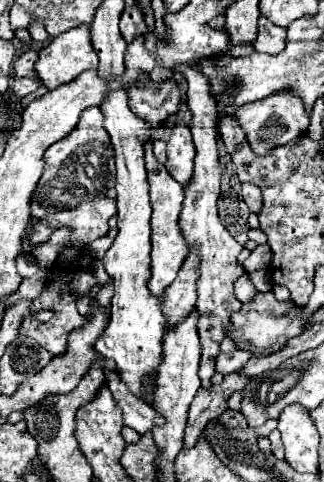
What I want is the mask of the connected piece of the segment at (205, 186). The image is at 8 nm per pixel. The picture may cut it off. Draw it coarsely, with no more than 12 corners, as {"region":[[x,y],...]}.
{"region":[[193,64],[187,78],[195,174],[179,214],[199,246],[199,378],[209,386],[245,274],[241,244],[217,216],[217,106]]}

